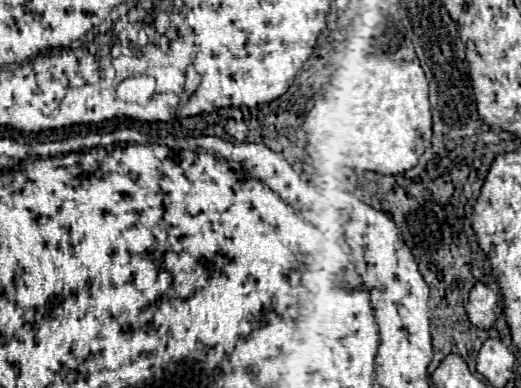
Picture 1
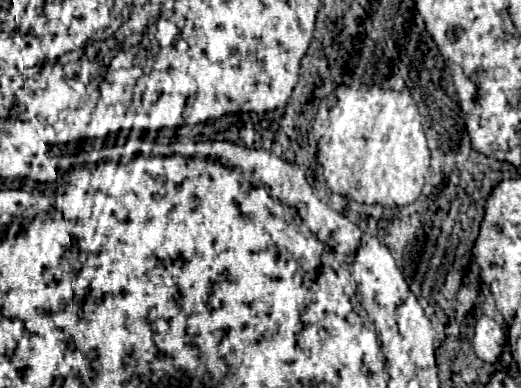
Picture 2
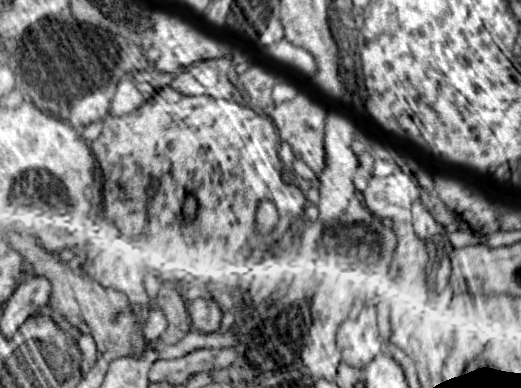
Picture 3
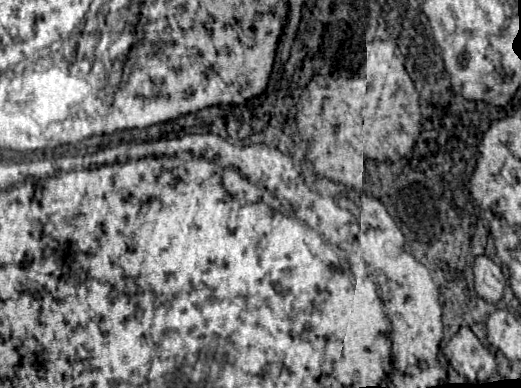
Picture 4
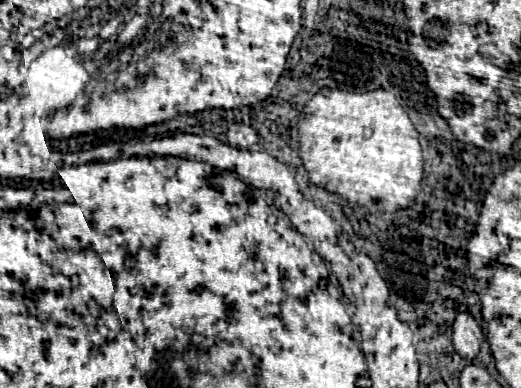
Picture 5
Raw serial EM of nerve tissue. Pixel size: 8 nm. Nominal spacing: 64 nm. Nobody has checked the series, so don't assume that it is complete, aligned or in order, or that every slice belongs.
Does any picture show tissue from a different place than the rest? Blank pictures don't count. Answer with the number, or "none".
3

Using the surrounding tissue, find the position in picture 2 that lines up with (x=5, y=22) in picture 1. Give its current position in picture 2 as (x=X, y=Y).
(x=10, y=78)

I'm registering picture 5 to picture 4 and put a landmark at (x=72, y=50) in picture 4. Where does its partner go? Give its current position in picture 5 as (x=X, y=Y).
(x=80, y=34)

